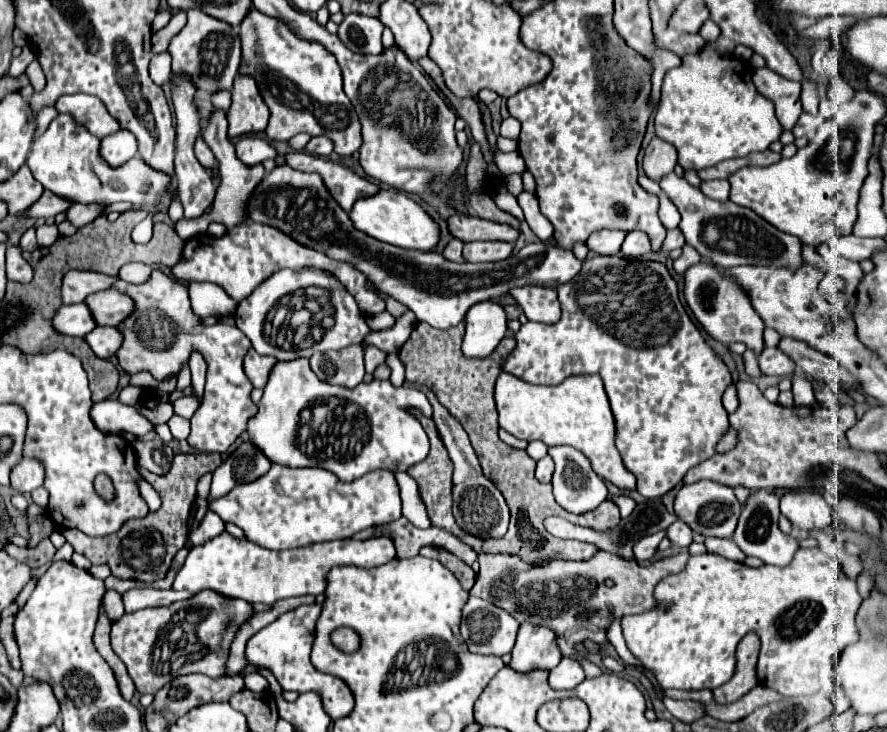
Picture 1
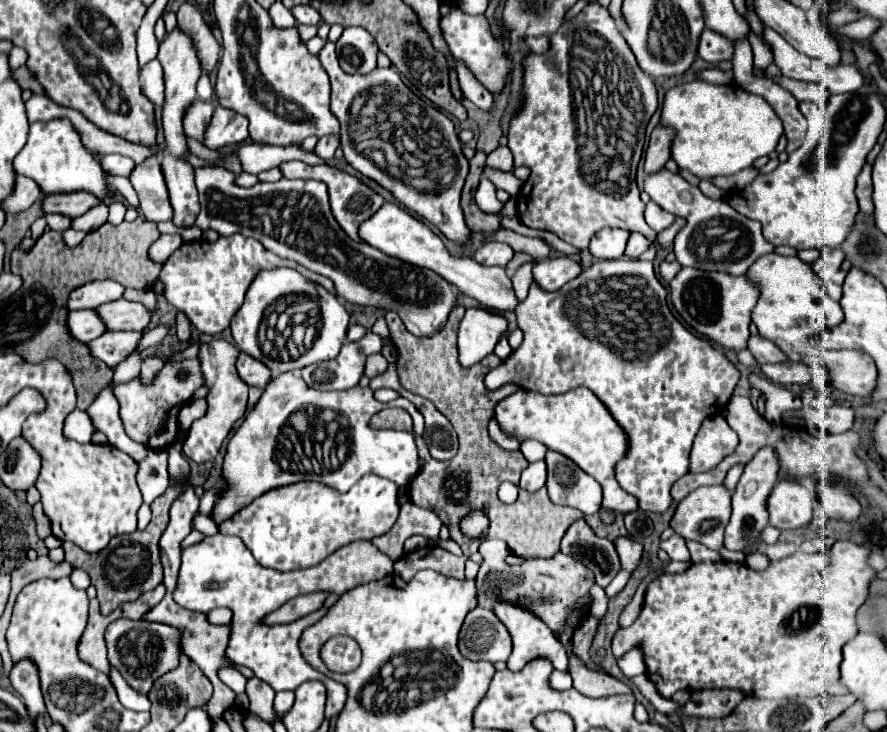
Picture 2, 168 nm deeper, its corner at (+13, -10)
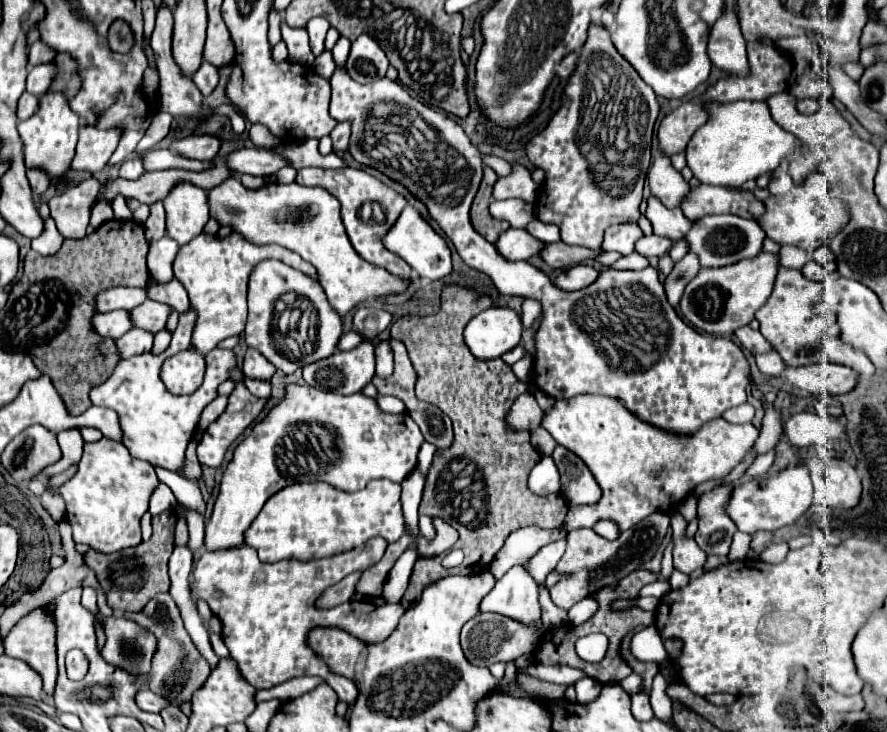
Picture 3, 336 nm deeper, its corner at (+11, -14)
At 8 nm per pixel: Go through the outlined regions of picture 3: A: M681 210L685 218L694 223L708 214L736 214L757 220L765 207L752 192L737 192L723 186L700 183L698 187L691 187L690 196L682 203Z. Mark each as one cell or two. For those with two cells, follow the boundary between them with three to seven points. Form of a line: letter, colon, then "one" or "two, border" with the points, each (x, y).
A: one

